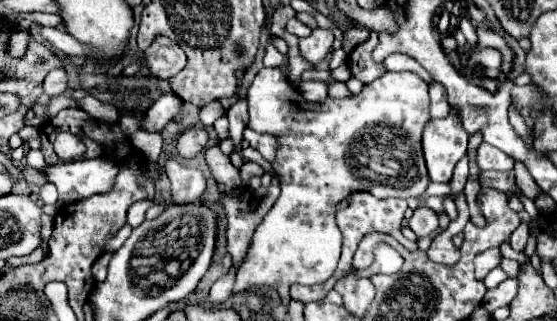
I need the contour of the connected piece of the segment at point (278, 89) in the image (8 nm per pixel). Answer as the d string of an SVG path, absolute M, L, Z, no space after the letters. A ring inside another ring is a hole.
M262 68L248 90L248 128L254 132L272 134L276 138L276 160L272 162L270 172L278 178L282 192L272 210L266 214L264 222L254 232L248 258L236 274L232 294L238 294L248 288L274 288L278 290L278 294L282 294L282 302L286 304L286 294L292 284L326 282L336 270L342 246L342 234L336 224L336 204L350 196L350 192L366 190L378 198L422 196L430 184L422 160L422 130L430 120L428 106L428 84L414 72L386 72L378 80L366 84L360 94L348 96L346 100L326 98L320 102L308 102L300 94L300 90L292 88L292 84L278 68ZM358 132L366 134L362 136L362 140L358 140L358 144L354 144L354 156L350 156L350 164L354 164L354 172L358 172L358 176L362 176L364 180L356 178L346 162L352 138L358 138Z

